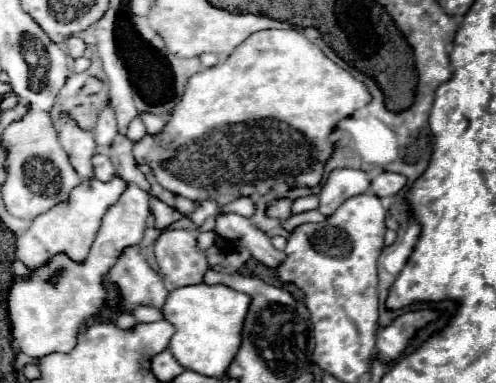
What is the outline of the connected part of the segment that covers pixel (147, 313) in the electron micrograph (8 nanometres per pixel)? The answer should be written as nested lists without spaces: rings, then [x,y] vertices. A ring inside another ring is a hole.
[[[133,306],[131,308],[131,314],[135,316],[135,320],[141,324],[141,322],[155,322],[155,320],[161,320],[163,314],[159,308],[153,308],[153,306]]]

